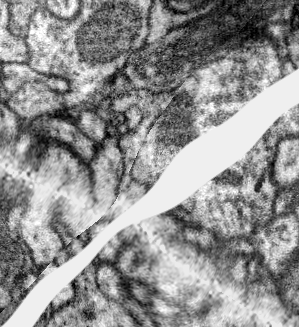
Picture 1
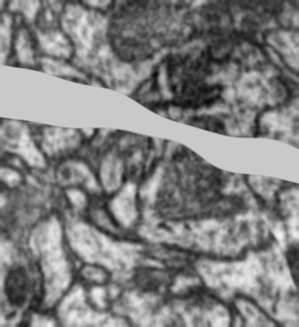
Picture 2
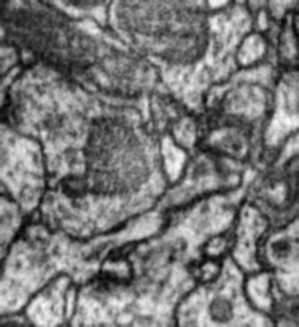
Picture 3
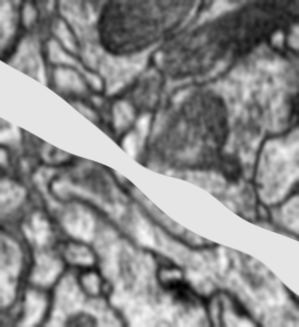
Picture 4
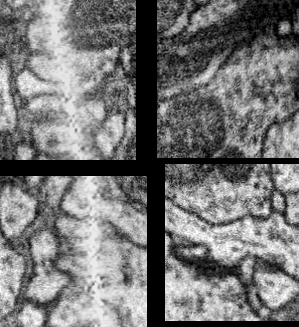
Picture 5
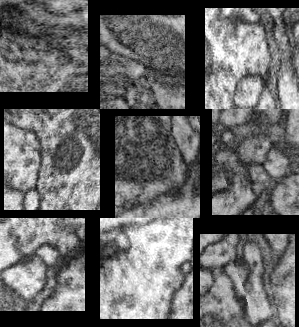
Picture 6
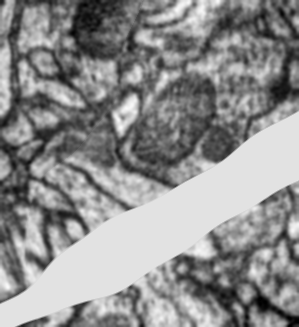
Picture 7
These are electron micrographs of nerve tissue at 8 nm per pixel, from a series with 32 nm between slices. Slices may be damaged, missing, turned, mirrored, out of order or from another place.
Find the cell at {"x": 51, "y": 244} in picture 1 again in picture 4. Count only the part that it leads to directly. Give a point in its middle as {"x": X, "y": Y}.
{"x": 36, "y": 228}

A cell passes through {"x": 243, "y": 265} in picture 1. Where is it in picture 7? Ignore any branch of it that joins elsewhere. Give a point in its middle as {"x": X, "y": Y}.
{"x": 265, "y": 325}

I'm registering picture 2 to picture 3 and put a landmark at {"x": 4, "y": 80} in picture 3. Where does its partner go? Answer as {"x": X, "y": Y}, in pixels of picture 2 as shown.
{"x": 282, "y": 61}

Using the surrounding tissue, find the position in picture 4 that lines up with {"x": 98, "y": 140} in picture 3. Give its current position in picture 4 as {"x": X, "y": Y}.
{"x": 215, "y": 119}

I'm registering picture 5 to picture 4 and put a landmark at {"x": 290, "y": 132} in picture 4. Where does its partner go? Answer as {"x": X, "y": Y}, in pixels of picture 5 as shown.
{"x": 295, "y": 116}

